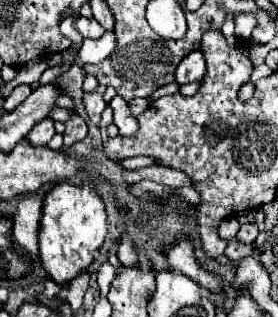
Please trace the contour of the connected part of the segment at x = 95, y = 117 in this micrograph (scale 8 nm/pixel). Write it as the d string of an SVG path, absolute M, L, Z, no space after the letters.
M96 87L94 91L84 93L84 97L82 97L84 107L86 107L86 113L88 113L88 117L90 117L90 121L94 125L100 125L100 115L102 115L102 111L106 107L106 103L102 99L102 93L104 91L106 91L106 87Z

